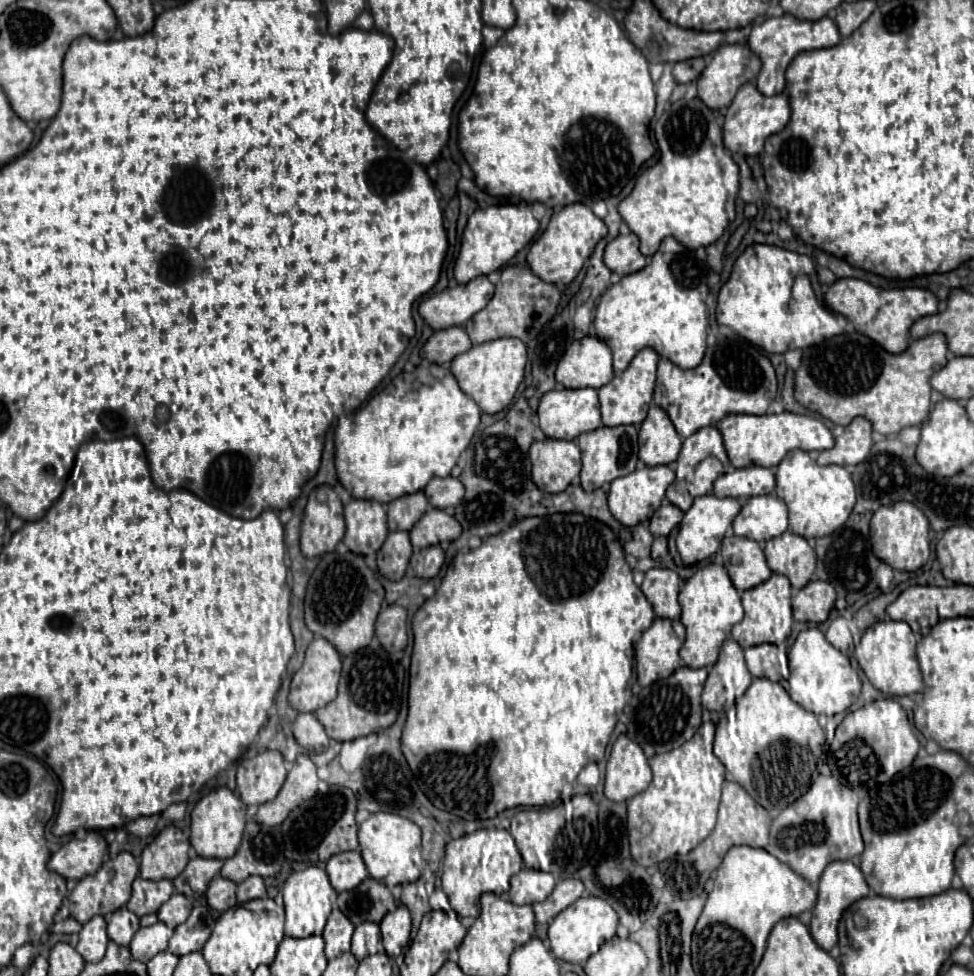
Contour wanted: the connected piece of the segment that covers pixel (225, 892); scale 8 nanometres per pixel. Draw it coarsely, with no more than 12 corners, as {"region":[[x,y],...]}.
{"region":[[216,876],[206,890],[208,906],[218,912],[236,902],[236,884]]}

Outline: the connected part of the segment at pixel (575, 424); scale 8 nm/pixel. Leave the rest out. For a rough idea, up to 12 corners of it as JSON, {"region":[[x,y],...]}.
{"region":[[594,388],[550,390],[538,406],[548,438],[602,426]]}

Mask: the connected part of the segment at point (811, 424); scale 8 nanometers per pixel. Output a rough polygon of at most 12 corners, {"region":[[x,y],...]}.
{"region":[[728,414],[722,432],[734,468],[778,466],[794,450],[828,450],[821,418]]}

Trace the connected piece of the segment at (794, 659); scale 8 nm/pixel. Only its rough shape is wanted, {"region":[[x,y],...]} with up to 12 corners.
{"region":[[818,628],[788,652],[788,693],[808,712],[846,712],[862,688]]}

